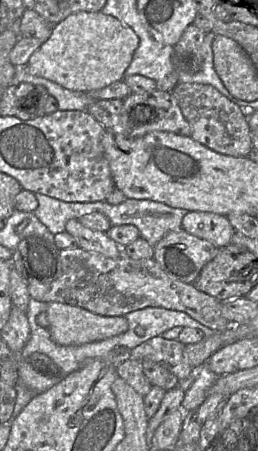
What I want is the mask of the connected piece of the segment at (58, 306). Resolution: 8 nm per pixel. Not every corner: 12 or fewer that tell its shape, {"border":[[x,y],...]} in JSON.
{"border":[[47,302],[48,330],[59,345],[83,345],[128,330],[104,316]]}

